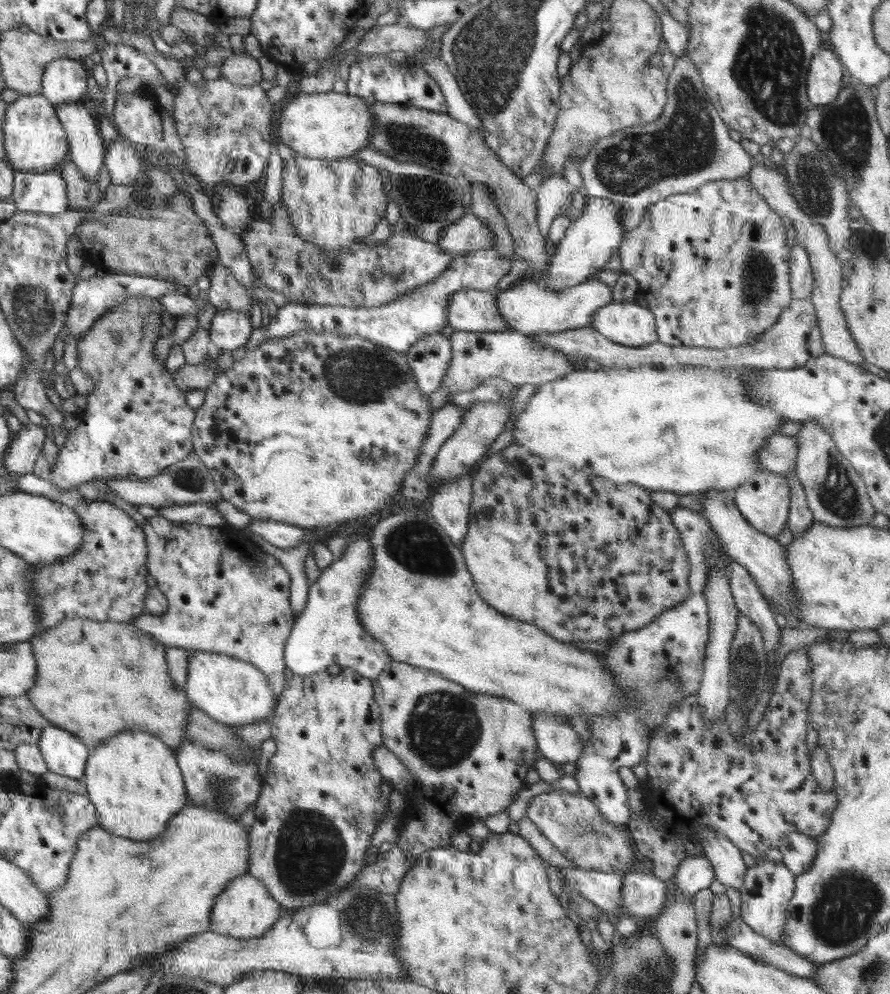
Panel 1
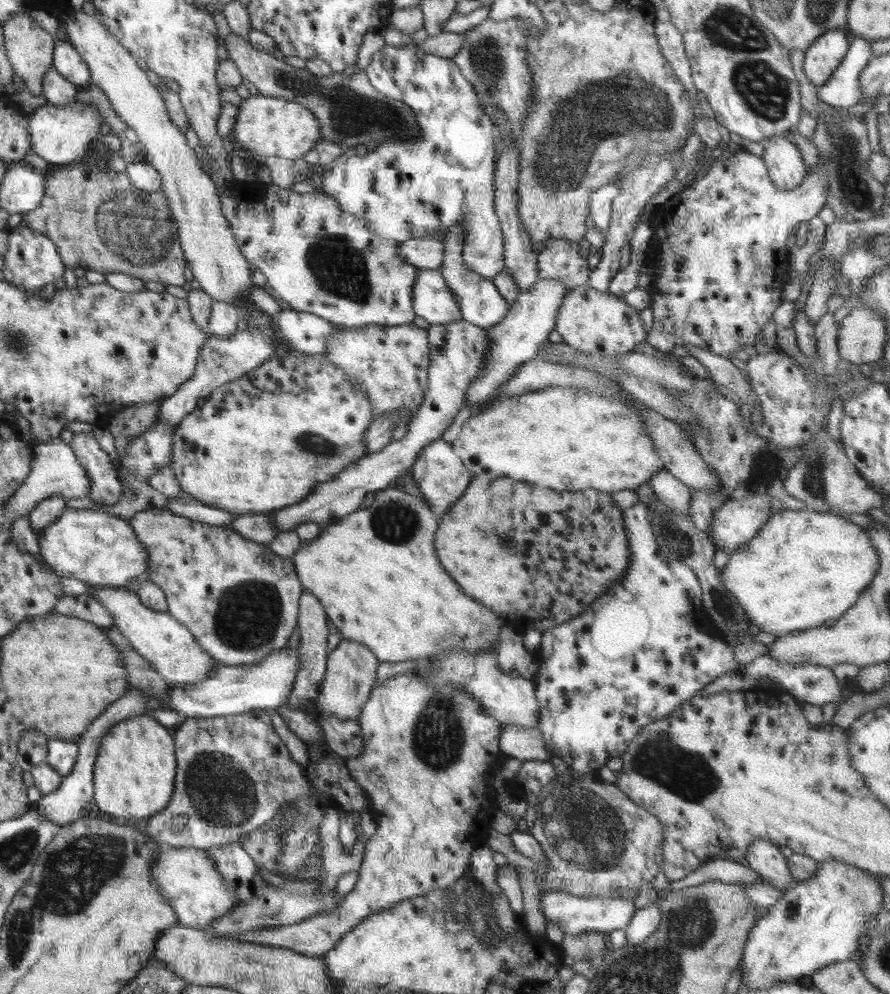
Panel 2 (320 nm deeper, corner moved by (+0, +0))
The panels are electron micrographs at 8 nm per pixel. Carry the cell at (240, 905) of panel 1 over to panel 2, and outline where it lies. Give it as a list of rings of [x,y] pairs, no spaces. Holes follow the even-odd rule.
[[[162,846],[152,873],[154,883],[168,898],[170,905],[176,910],[178,921],[184,926],[204,930],[238,906],[240,898],[233,893],[233,887],[225,882],[224,875],[204,849]]]

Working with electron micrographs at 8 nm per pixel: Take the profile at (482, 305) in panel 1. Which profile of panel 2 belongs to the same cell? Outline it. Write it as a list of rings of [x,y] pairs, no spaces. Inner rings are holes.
[[[421,269],[414,284],[413,311],[416,315],[431,325],[456,322],[461,319],[457,302],[439,269]]]

